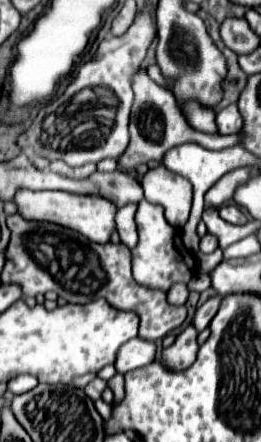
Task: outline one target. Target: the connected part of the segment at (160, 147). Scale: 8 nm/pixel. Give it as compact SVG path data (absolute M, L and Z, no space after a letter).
M137 69L131 77L131 85L133 85L133 107L131 107L131 119L129 119L129 135L131 135L131 143L125 149L125 153L117 159L117 167L127 171L129 169L129 161L135 161L135 157L153 157L157 161L163 159L163 153L169 147L175 145L183 145L187 141L199 141L199 145L203 145L205 149L229 149L241 143L241 135L207 135L201 133L197 129L193 129L191 125L187 125L185 115L179 107L179 103L175 101L173 93L167 91L165 87L157 85L145 69Z

